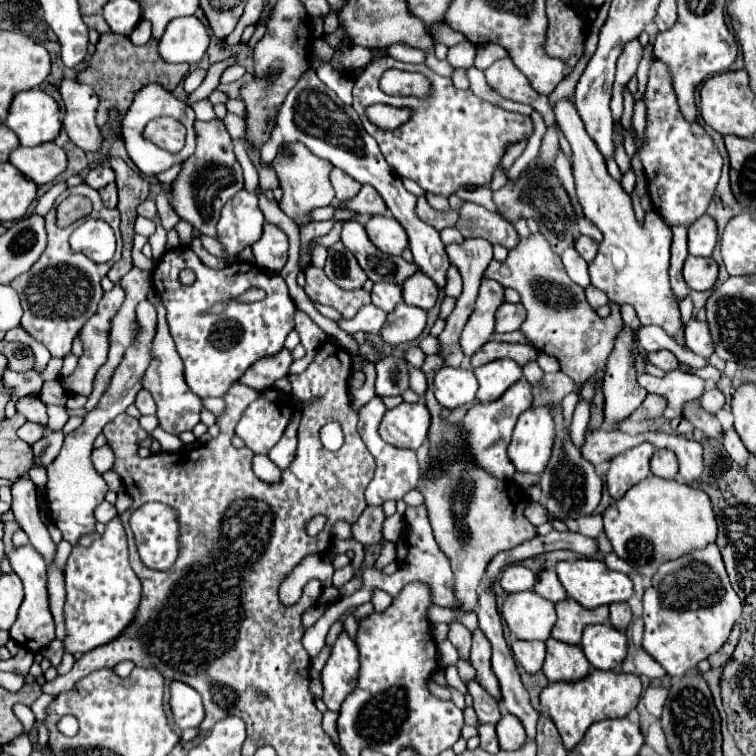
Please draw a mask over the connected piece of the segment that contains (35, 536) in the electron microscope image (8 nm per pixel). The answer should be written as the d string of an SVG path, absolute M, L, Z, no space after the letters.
M21 477L13 485L13 515L19 527L27 533L31 545L43 555L45 563L51 565L55 559L55 549L57 545L51 541L49 531L45 523L39 517L39 503L37 503L37 489L35 485L27 479Z

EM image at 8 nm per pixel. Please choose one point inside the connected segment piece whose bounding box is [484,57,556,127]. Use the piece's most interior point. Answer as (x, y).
(503, 76)

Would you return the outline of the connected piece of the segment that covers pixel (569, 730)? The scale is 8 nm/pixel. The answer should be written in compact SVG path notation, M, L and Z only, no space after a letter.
M593 671L583 681L577 683L549 683L541 695L539 701L545 707L547 715L553 719L563 745L567 751L571 751L587 733L591 723L609 719L609 717L627 717L631 709L637 707L641 697L641 679L633 673L623 671Z

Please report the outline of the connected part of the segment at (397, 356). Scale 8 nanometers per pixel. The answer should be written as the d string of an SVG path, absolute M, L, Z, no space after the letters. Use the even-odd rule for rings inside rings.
M393 353L379 359L375 367L377 367L375 393L379 397L401 395L409 387L409 365L401 353Z

